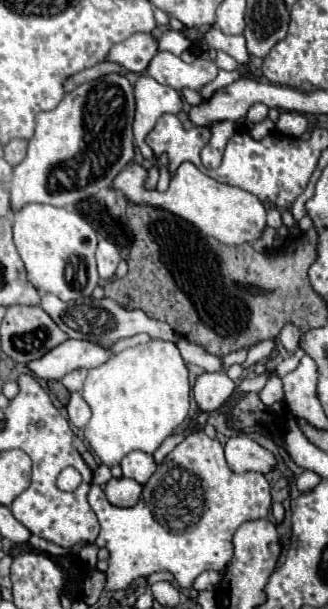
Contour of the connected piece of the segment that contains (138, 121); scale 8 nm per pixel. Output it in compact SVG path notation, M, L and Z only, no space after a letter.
M145 74L139 76L139 80L135 82L135 102L137 102L135 122L133 122L135 142L141 154L149 158L153 156L153 150L145 144L145 136L153 130L161 114L167 114L167 112L177 114L183 108L183 104L177 90L173 90L171 86L163 86Z

